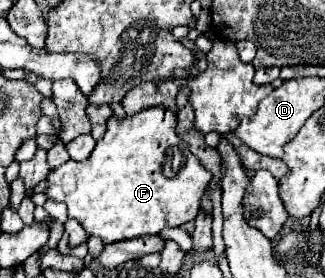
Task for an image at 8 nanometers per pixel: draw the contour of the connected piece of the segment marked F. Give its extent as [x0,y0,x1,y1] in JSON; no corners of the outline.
[46,107,212,245]

